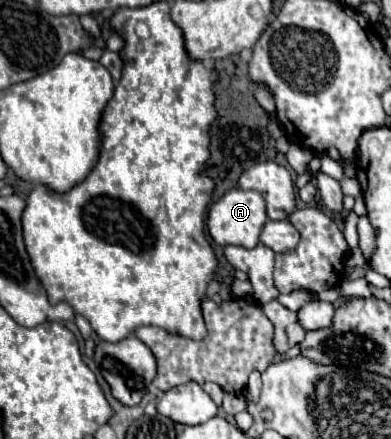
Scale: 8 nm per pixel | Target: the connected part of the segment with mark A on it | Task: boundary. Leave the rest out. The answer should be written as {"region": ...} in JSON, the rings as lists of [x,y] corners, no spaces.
{"region":[[[239,187],[229,189],[221,199],[217,199],[207,213],[207,231],[217,245],[241,245],[255,247],[259,243],[259,231],[267,221],[265,199],[259,191],[243,191]]]}

